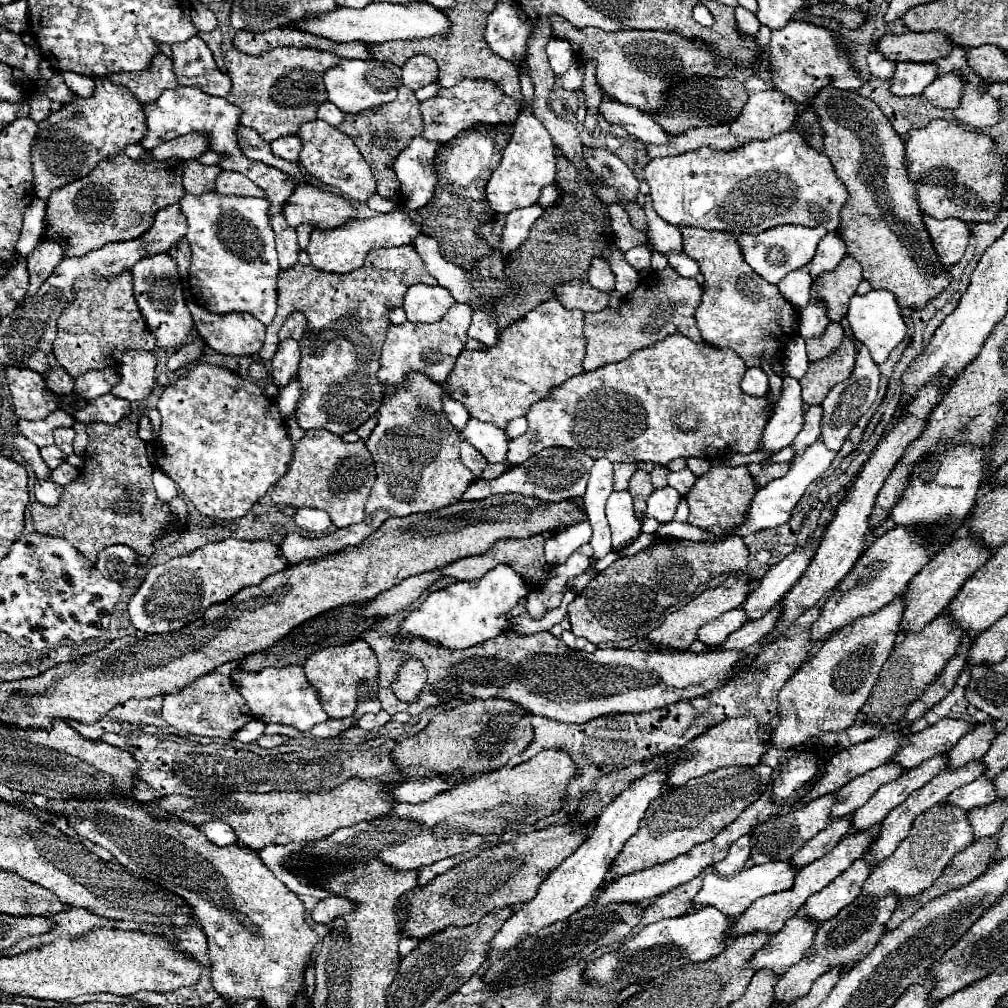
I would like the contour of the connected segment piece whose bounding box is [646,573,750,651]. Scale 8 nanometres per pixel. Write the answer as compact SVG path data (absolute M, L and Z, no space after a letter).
M736 573L736 575L730 575L724 583L720 583L716 589L706 589L704 593L700 593L698 597L694 597L688 605L684 605L682 609L670 613L664 623L650 631L646 635L646 639L650 643L656 645L656 649L660 647L668 647L668 649L676 649L676 651L686 651L696 639L698 639L698 631L702 625L718 619L722 613L730 611L730 609L736 609L736 607L742 607L742 603L746 601L748 597L748 583L750 579L744 575L744 573Z

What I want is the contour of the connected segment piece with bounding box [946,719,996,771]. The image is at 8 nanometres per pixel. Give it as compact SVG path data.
M986 721L982 725L978 725L972 733L964 735L958 745L954 745L948 751L948 769L960 769L960 765L966 765L970 761L980 761L984 757L984 753L988 751L992 739L996 735L994 729L994 721Z

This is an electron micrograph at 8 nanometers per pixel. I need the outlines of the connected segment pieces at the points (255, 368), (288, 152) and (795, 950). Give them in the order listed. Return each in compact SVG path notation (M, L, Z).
M254 361L254 363L250 365L250 377L252 377L254 381L268 381L268 379L270 379L270 373L268 373L268 369L266 369L264 363Z
M298 135L280 137L280 139L272 141L272 153L278 155L278 157L282 157L282 159L298 163L300 151L302 151L302 139Z
M796 915L784 923L784 927L770 937L770 941L752 955L746 963L746 969L752 971L770 971L774 975L786 973L800 957L804 957L806 949L810 949L812 939L820 923L812 923L802 915Z

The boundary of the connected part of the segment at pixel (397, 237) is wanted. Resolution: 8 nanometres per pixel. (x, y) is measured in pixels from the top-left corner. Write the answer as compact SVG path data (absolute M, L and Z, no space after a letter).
M400 205L396 211L390 213L380 213L370 219L354 219L346 225L340 225L336 229L326 229L326 231L312 231L310 235L310 245L308 245L308 255L310 263L328 273L348 273L358 269L364 263L364 257L368 251L378 249L378 247L400 247L400 245L412 245L414 239L420 235L422 229L422 217L418 211L408 209L406 205Z

